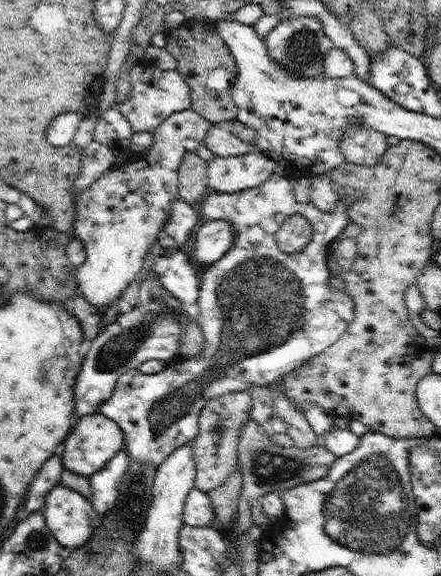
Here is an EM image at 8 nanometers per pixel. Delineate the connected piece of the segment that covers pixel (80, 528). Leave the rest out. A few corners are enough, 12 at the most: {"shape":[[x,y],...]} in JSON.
{"shape":[[60,482],[41,511],[69,551],[101,523],[91,501]]}

